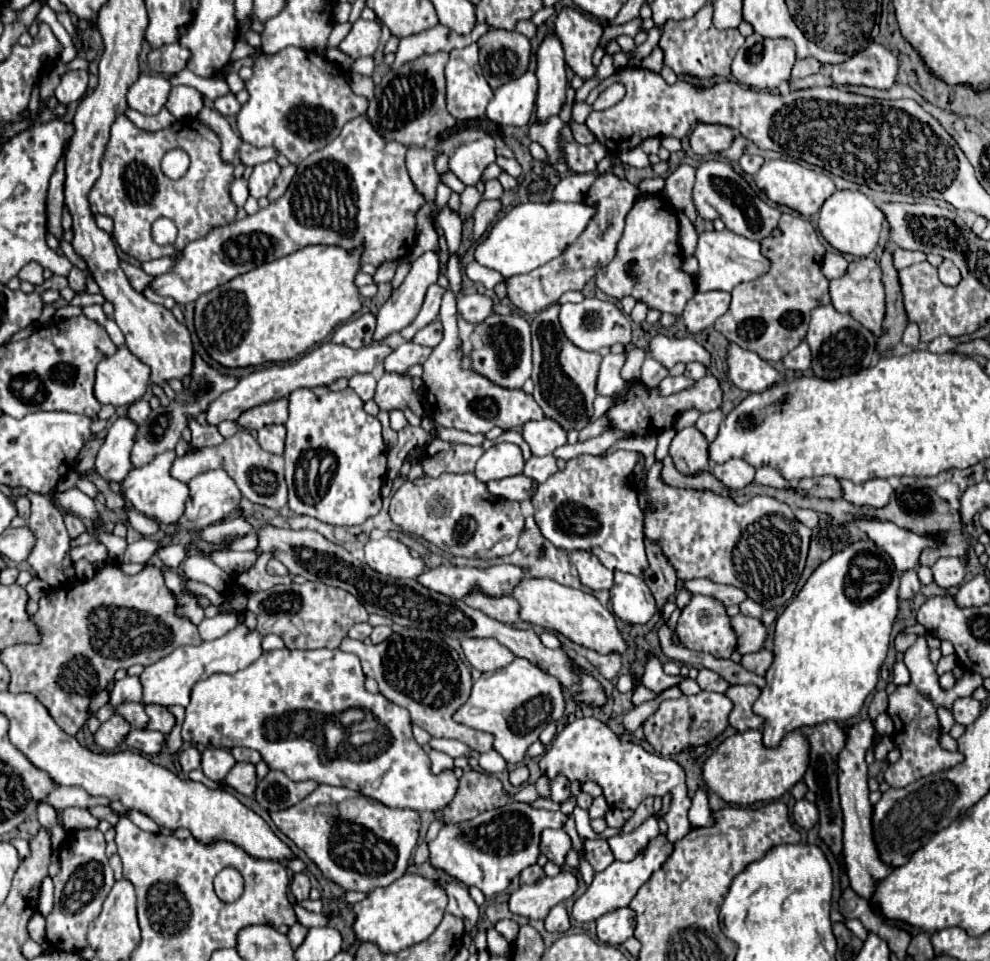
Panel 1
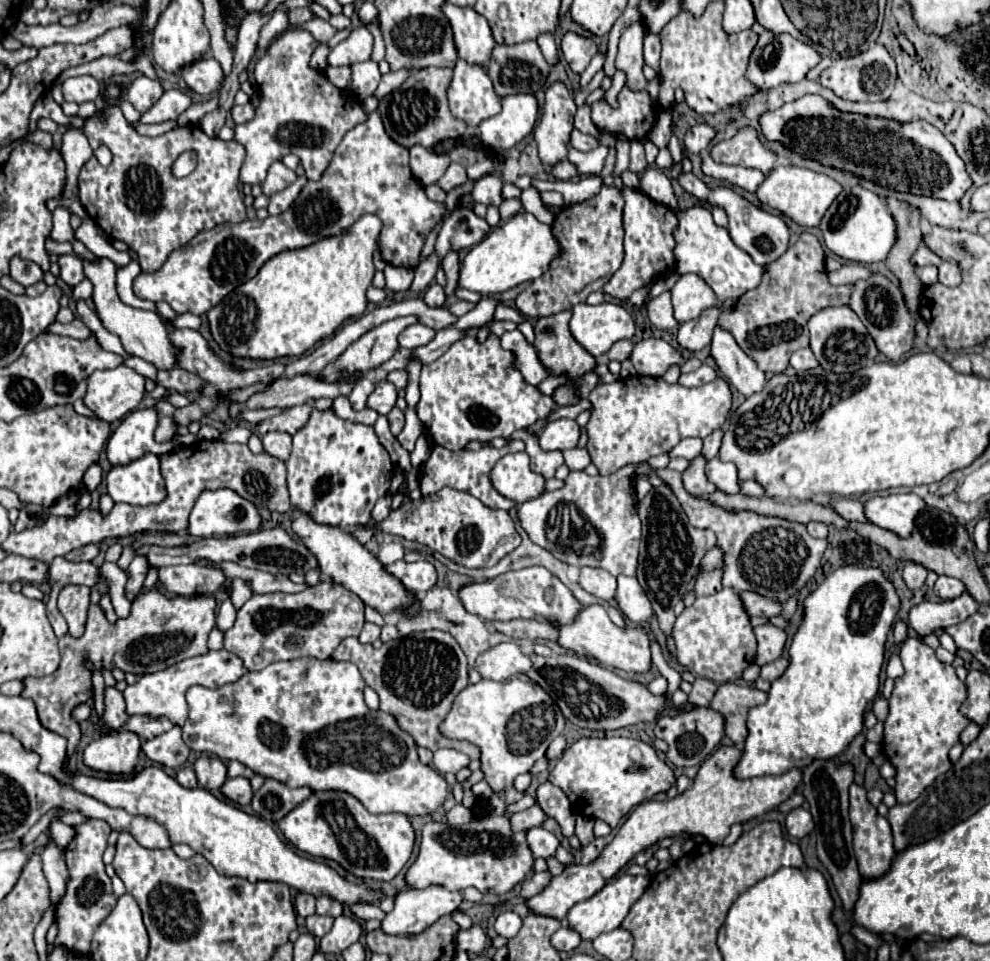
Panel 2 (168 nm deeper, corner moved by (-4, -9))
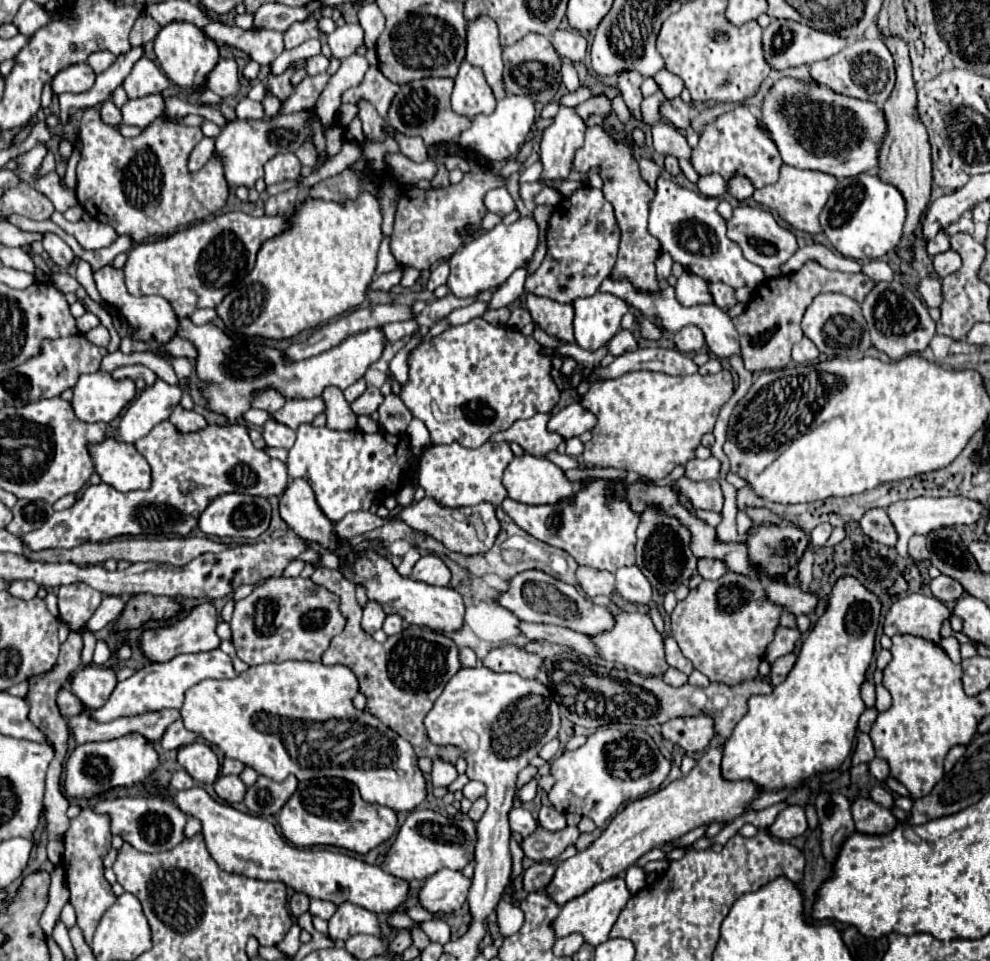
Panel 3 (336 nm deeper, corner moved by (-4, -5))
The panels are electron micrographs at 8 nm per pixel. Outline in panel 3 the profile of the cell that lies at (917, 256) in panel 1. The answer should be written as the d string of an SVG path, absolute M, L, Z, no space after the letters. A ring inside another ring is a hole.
M940 231L936 237L932 237L932 239L926 243L926 247L928 247L928 255L930 255L930 257L934 257L934 255L938 255L938 253L948 251L948 249L950 249L948 235L946 235L944 231Z

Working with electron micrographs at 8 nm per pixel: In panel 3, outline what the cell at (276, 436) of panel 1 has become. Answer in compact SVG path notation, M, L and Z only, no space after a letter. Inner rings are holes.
M274 419L266 421L262 435L264 435L266 445L284 447L284 449L290 449L294 445L294 439L296 439L296 433L290 427L286 427L286 425L282 425L282 423L274 421Z

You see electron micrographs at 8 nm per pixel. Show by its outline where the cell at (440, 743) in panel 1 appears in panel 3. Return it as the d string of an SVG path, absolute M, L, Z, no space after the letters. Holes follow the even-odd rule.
M436 757L432 761L432 785L434 787L450 785L456 777L458 777L458 771L456 771L456 767L450 761L446 761L442 757Z

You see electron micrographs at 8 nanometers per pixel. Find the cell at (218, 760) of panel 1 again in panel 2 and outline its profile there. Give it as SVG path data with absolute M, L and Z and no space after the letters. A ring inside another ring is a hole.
M198 757L194 761L198 783L208 791L220 789L226 781L226 765L218 757Z

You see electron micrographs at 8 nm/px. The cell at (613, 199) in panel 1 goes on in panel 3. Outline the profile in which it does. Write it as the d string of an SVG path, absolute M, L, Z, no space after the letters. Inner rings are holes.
M582 187L554 207L546 239L548 253L538 271L526 279L524 291L558 303L572 303L578 297L594 295L610 275L618 255L620 227L604 193L594 187Z

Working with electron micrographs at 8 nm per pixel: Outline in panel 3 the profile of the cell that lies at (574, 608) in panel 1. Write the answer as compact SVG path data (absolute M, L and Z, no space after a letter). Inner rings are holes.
M620 611L614 615L614 627L610 631L602 631L598 635L590 637L598 649L598 655L606 661L620 663L628 669L634 669L642 675L664 675L668 671L668 663L664 659L664 639L656 631L652 619L648 613L640 611Z

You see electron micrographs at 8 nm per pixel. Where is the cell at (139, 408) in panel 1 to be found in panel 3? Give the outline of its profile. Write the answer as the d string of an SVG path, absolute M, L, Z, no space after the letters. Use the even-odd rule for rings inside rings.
M176 405L170 419L168 419L176 429L180 429L182 433L192 433L192 431L200 431L206 427L206 421L202 415L198 415L196 411L186 411L182 405Z

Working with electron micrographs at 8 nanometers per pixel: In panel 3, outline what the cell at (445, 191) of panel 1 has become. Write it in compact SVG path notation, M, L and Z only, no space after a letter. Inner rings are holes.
M482 317L472 319L466 325L448 327L442 335L418 345L410 353L408 365L410 379L402 387L400 397L410 413L426 423L432 443L448 445L458 441L468 449L476 449L486 443L492 433L510 429L518 419L528 419L536 413L550 413L560 401L558 387L550 379L552 363L540 355L540 345L512 327L494 327Z

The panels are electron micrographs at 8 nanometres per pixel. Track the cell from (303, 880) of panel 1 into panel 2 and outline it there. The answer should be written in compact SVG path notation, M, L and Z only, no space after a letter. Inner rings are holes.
M298 893L294 905L296 905L298 915L302 915L302 917L308 917L308 915L316 913L316 899L308 893Z

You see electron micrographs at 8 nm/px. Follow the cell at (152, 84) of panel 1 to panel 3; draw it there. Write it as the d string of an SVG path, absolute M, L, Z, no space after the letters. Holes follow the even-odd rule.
M142 57L134 65L132 73L124 79L124 89L130 99L162 93L164 89L168 89L168 85L170 81L166 79L166 75L146 57Z

